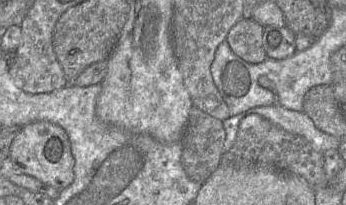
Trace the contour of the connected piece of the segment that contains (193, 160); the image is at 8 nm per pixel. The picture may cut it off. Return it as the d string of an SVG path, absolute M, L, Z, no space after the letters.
M192 106L181 157L182 167L191 180L202 184L218 168L225 138L222 121Z

